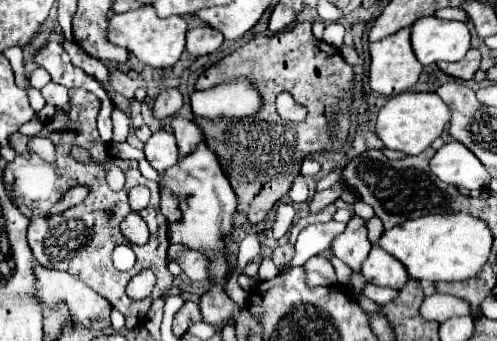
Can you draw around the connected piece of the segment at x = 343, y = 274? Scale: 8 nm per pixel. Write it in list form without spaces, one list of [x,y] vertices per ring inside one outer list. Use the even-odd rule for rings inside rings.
[[[335,256],[330,258],[329,260],[335,268],[338,283],[347,285],[353,272],[352,269]]]

